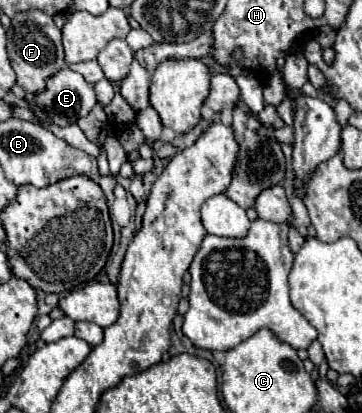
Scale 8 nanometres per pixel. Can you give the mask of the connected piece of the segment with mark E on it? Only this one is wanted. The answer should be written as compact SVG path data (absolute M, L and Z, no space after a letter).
M65 66L57 76L49 78L45 92L33 96L33 104L39 120L69 126L75 124L77 118L87 116L97 104L97 98L93 86L85 84L81 74Z

